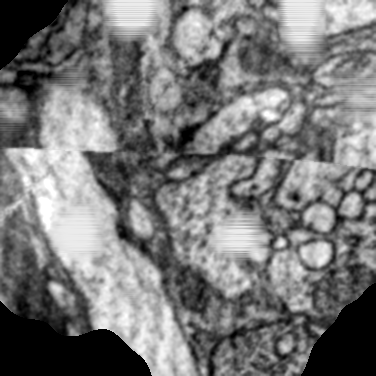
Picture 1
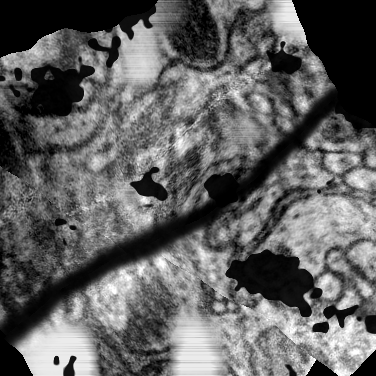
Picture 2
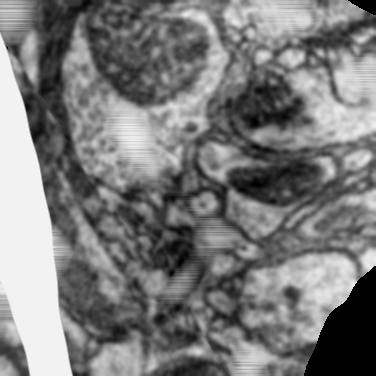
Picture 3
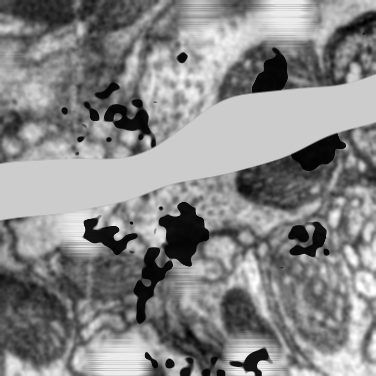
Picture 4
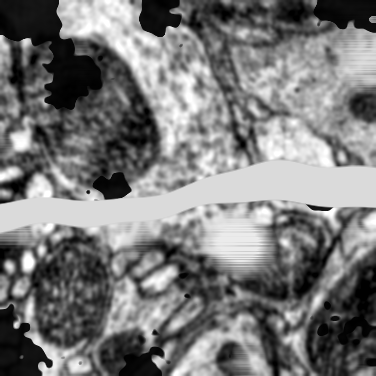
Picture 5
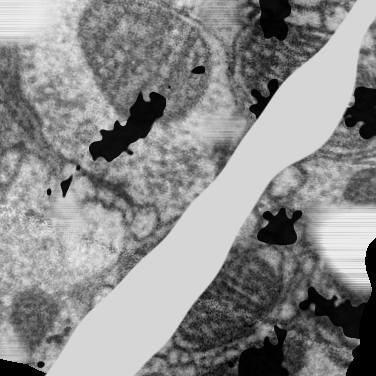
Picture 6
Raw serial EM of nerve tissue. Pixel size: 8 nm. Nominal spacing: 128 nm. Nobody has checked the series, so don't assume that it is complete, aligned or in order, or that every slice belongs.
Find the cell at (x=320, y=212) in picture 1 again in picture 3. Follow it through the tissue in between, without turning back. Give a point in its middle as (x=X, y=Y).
(x=290, y=58)

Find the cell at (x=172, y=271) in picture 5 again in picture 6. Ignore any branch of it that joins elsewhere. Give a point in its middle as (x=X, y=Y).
(x=287, y=178)

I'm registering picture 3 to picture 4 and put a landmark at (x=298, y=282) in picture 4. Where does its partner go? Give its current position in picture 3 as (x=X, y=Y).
(x=275, y=116)

